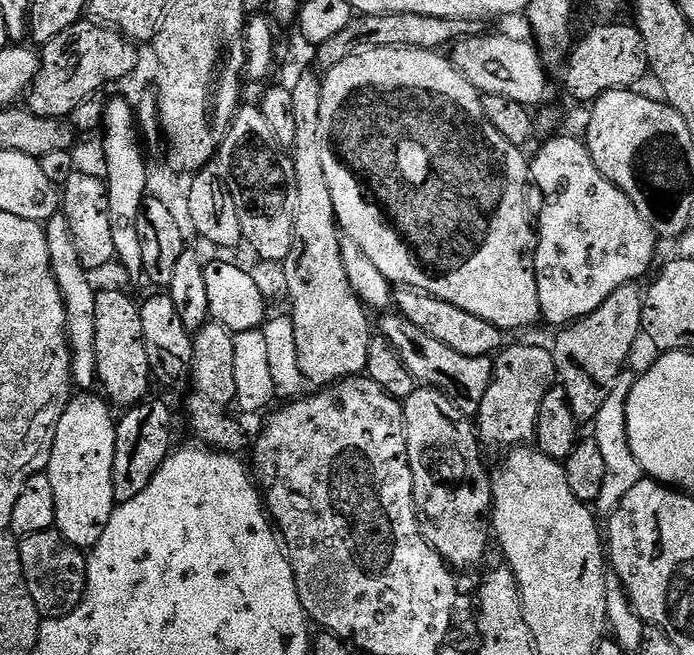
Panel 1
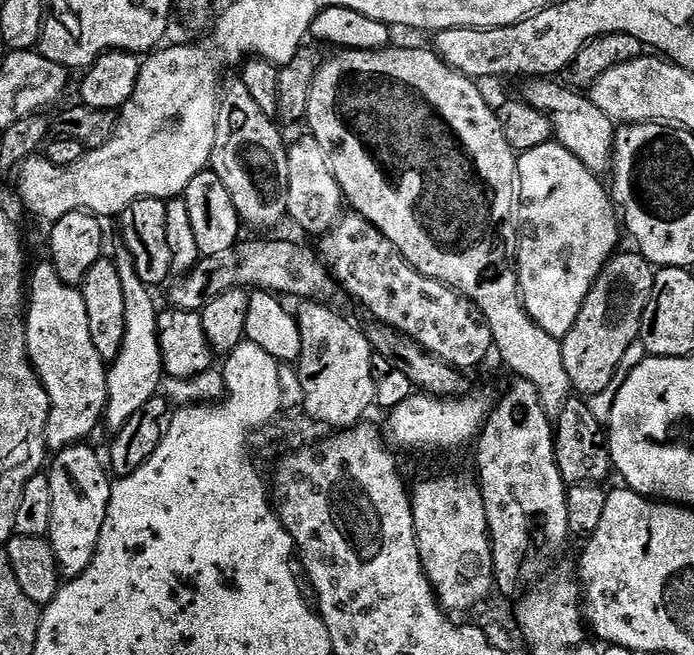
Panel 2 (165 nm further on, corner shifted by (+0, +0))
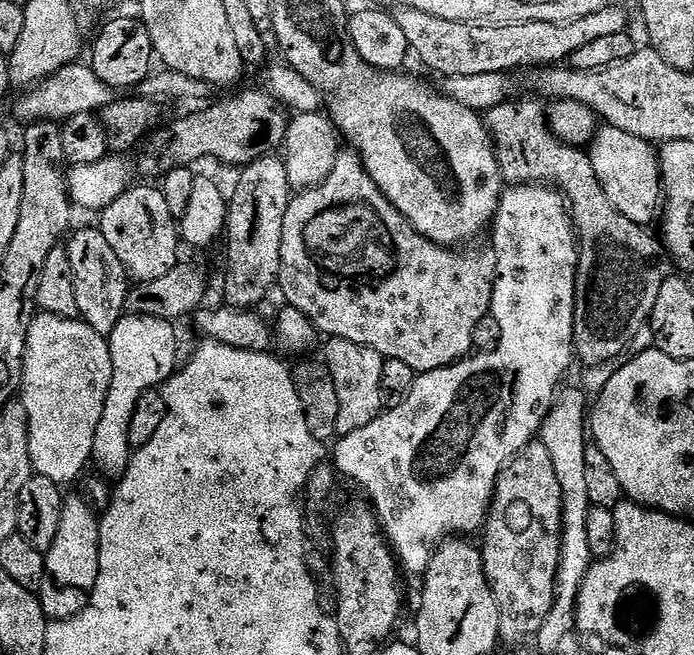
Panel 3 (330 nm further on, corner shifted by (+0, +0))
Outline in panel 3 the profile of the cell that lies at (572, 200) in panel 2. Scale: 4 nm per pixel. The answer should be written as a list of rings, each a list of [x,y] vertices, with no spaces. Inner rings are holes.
[[[517,184],[515,186],[508,186],[503,189],[500,197],[500,205],[496,208],[496,219],[494,221],[494,227],[491,229],[492,232],[492,248],[496,251],[496,272],[494,268],[494,275],[492,276],[492,307],[490,309],[491,315],[496,315],[496,328],[500,331],[500,337],[496,340],[496,345],[493,346],[489,352],[477,351],[475,354],[469,355],[467,358],[459,360],[456,364],[451,364],[445,368],[439,368],[433,372],[425,372],[417,375],[416,382],[413,384],[408,395],[403,397],[395,406],[389,410],[381,411],[380,415],[374,418],[374,422],[370,422],[370,426],[366,426],[362,430],[354,430],[350,434],[340,436],[335,441],[336,444],[336,460],[334,459],[334,467],[341,477],[349,476],[350,479],[356,480],[356,484],[361,488],[362,491],[368,495],[367,503],[370,505],[373,512],[376,514],[376,522],[380,526],[380,531],[395,559],[398,561],[399,567],[405,568],[408,572],[416,572],[416,574],[422,574],[428,569],[428,563],[432,557],[433,552],[449,538],[459,537],[461,534],[468,534],[464,532],[476,532],[479,533],[483,529],[484,522],[488,518],[488,505],[492,502],[492,491],[496,489],[496,480],[500,476],[500,471],[504,468],[505,464],[512,459],[516,453],[521,452],[527,444],[533,443],[534,437],[539,433],[541,424],[544,423],[544,414],[546,409],[551,405],[554,397],[557,395],[558,389],[561,387],[564,375],[568,372],[568,367],[571,366],[572,360],[574,364],[574,345],[572,343],[572,327],[574,326],[574,306],[576,305],[576,261],[578,259],[578,237],[576,235],[576,229],[572,223],[572,217],[570,215],[570,209],[563,196],[560,195],[559,191],[555,187],[545,186],[543,184]]]

